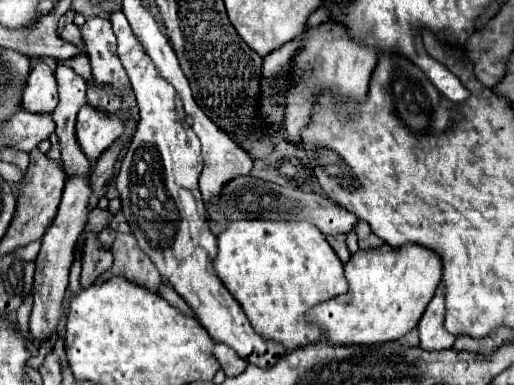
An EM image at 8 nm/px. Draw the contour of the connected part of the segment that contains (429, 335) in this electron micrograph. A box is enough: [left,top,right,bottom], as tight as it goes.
[417,286,457,350]

